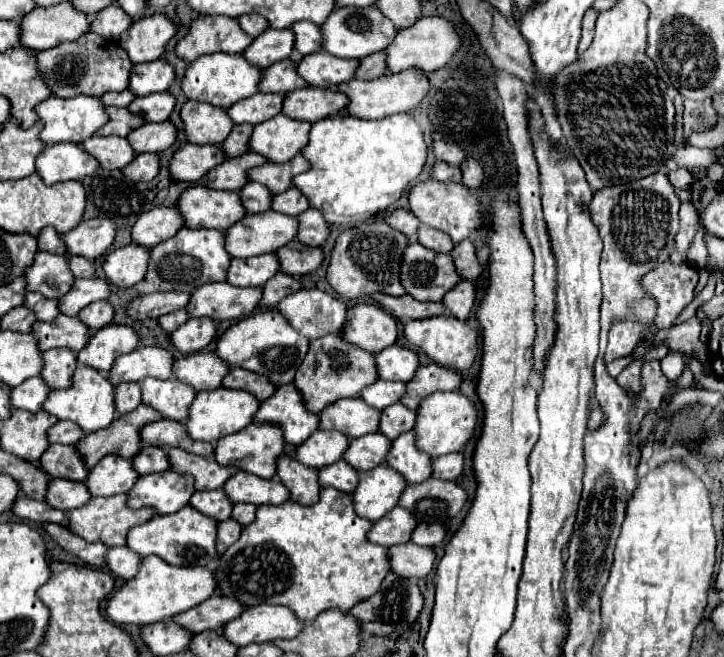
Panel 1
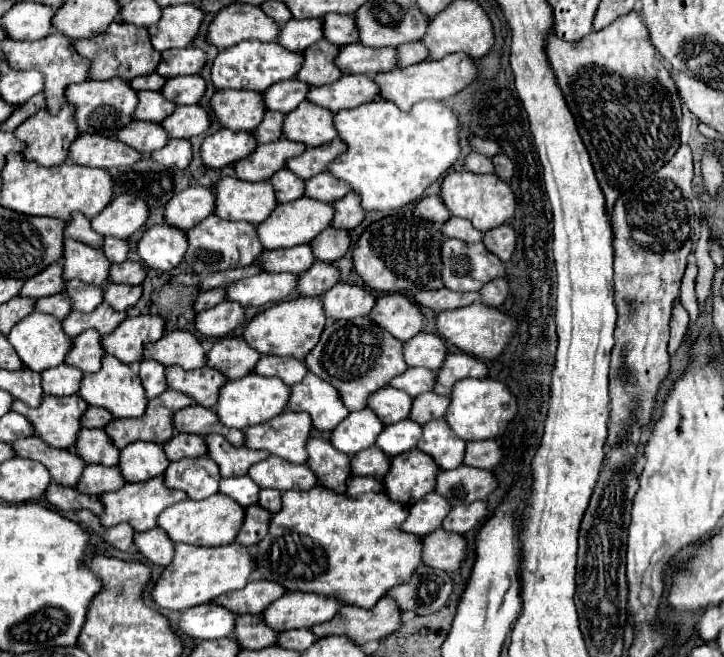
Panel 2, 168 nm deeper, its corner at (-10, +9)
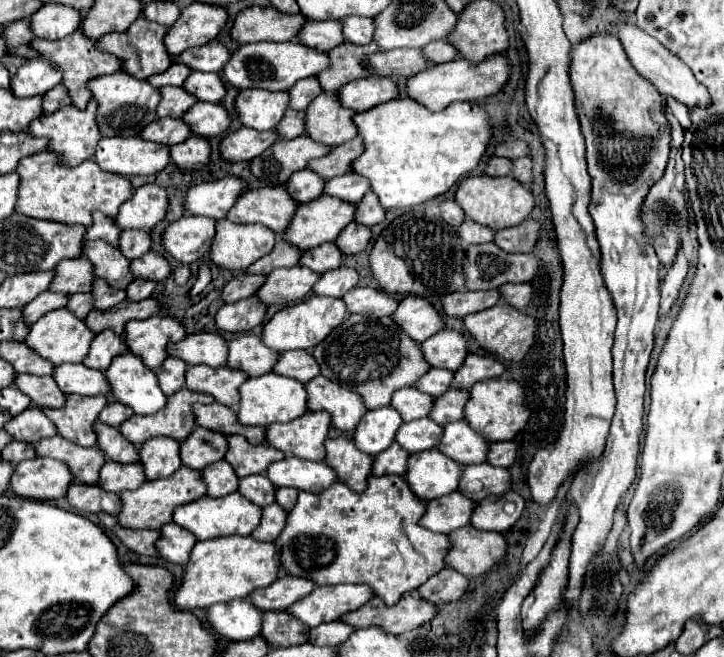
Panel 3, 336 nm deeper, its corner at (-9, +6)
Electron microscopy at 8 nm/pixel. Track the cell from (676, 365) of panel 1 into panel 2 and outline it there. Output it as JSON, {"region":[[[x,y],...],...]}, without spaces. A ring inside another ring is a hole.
{"region":[[[678,298],[674,302],[672,316],[670,316],[670,342],[668,342],[668,352],[670,354],[674,354],[678,350],[678,346],[682,344],[682,338],[684,338],[686,328],[688,328],[688,312],[682,306],[680,298]]]}

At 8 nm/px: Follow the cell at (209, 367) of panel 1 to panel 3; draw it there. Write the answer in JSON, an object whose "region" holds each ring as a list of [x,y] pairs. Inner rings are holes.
{"region":[[[241,335],[229,341],[227,347],[229,347],[227,367],[239,369],[249,377],[269,373],[273,369],[273,363],[277,361],[277,353],[273,349],[267,349],[257,335]]]}

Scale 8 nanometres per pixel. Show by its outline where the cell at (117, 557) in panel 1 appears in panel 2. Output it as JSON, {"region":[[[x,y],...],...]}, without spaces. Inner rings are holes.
{"region":[[[162,528],[138,532],[134,536],[134,544],[152,564],[166,566],[174,558],[174,542],[166,536],[166,532],[162,532]]]}

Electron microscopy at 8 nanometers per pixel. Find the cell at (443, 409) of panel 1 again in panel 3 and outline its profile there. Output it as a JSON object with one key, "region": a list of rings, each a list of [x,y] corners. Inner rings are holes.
{"region":[[[487,379],[473,385],[469,391],[469,401],[465,403],[465,421],[473,431],[485,437],[489,443],[493,441],[511,441],[527,423],[529,411],[523,403],[523,387],[513,379]]]}

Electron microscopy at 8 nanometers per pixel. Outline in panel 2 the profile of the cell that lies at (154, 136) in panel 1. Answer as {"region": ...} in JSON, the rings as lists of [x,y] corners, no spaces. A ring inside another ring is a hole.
{"region":[[[178,106],[172,116],[162,122],[170,138],[200,136],[210,128],[210,114],[202,106]]]}

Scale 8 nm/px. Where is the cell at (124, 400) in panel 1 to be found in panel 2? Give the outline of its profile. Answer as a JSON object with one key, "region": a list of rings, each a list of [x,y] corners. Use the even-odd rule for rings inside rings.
{"region":[[[142,360],[140,362],[140,378],[142,378],[148,398],[156,398],[168,388],[164,372],[166,372],[166,366],[158,364],[156,360]]]}

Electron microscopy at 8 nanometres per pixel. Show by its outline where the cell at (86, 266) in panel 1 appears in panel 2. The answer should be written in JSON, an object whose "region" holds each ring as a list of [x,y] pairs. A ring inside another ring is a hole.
{"region":[[[106,236],[102,248],[104,248],[104,254],[110,258],[110,262],[124,262],[128,258],[128,254],[130,254],[130,242],[124,240],[124,238]]]}

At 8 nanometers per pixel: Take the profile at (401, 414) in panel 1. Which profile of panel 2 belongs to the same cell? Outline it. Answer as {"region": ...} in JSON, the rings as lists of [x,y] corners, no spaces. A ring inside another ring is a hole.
{"region":[[[426,392],[414,398],[410,420],[418,424],[428,424],[430,420],[438,420],[446,414],[446,408],[450,406],[450,398],[438,396],[436,392]]]}

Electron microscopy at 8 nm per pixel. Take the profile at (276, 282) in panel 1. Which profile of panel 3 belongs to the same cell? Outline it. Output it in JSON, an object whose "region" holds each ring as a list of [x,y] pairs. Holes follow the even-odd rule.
{"region":[[[337,267],[319,277],[319,281],[313,285],[315,295],[327,295],[327,297],[341,297],[345,291],[353,289],[357,285],[357,271],[349,267]]]}

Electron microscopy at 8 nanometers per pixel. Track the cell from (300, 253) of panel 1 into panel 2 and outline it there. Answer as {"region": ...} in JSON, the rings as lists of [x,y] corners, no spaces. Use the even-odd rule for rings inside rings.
{"region":[[[330,226],[322,234],[316,236],[316,240],[312,242],[312,248],[314,248],[314,256],[318,260],[322,260],[322,262],[336,262],[350,248],[350,232]]]}

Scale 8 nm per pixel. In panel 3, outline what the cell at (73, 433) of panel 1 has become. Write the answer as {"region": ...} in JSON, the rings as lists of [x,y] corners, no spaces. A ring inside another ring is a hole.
{"region":[[[109,403],[101,413],[99,413],[99,421],[111,427],[119,427],[125,419],[129,419],[133,415],[133,411],[129,411],[129,407],[121,407],[121,403]]]}

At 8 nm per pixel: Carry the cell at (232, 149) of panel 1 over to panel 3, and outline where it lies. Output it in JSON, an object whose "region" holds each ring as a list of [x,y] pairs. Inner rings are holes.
{"region":[[[287,111],[283,115],[283,119],[279,121],[279,125],[275,127],[279,139],[295,139],[299,135],[303,135],[305,127],[303,127],[303,111]]]}

